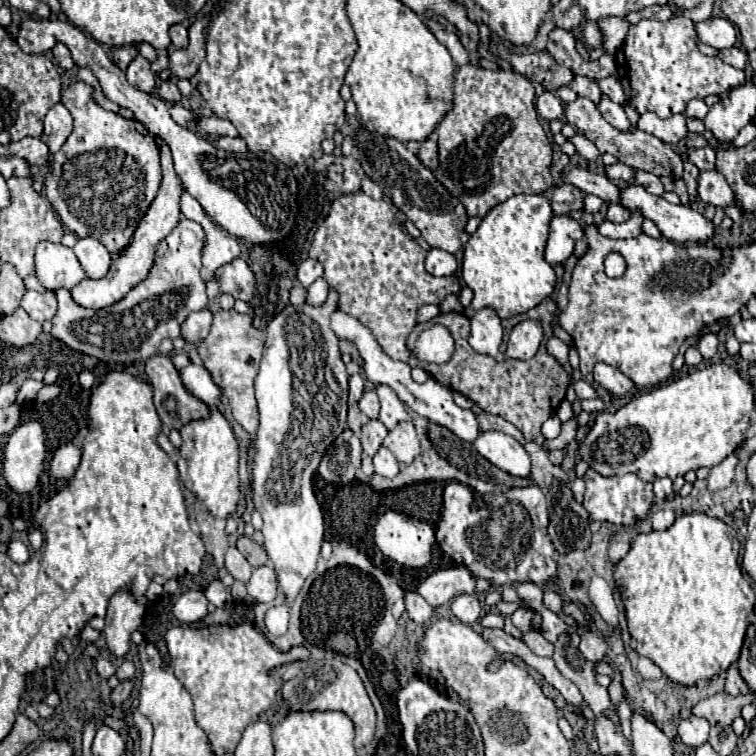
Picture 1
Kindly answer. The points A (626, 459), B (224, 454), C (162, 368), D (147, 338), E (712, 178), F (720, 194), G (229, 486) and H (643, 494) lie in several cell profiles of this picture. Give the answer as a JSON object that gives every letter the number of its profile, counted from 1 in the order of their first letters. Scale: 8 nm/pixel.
{"A":1,"B":2,"C":3,"D":4,"E":5,"F":5,"G":2,"H":6}

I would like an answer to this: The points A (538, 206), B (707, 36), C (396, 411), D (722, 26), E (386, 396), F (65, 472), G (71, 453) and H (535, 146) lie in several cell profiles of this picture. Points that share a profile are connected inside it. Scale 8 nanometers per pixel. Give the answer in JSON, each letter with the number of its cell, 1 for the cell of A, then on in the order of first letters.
{"A":1,"B":2,"C":3,"D":2,"E":3,"F":4,"G":4,"H":5}

